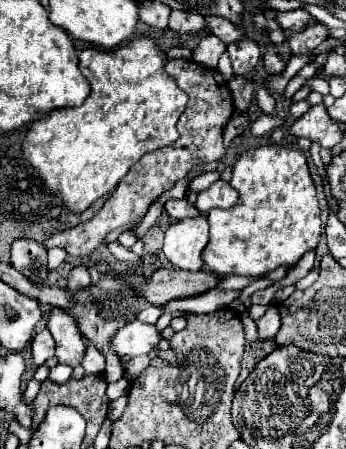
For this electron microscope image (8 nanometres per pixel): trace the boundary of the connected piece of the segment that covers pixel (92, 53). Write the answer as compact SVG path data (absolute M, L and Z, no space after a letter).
M135 38L127 46L113 50L87 48L79 54L79 70L89 76L91 94L77 108L53 110L53 114L37 120L25 134L21 144L25 160L39 172L39 178L49 190L63 194L67 210L81 214L97 198L113 192L121 178L131 170L135 162L147 152L169 146L177 136L177 120L187 104L187 94L179 90L173 78L165 72L167 56L149 38Z

